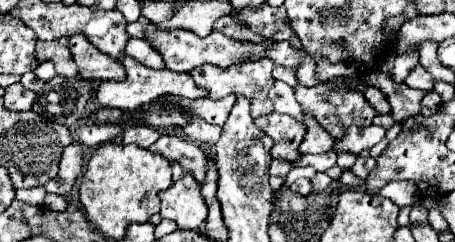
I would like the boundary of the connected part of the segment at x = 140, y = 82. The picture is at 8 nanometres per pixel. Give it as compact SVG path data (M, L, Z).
M124 54L122 64L128 73L124 83L114 83L114 81L104 81L98 85L96 89L96 103L102 107L116 107L120 111L138 111L142 105L156 101L162 95L178 95L178 97L186 97L186 99L200 99L206 97L208 91L204 87L198 87L192 79L190 73L176 73L170 69L162 69L162 71L154 71L148 69L144 65L140 65L138 61L134 61L132 57Z

